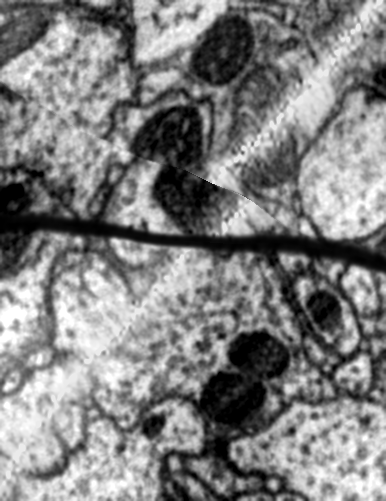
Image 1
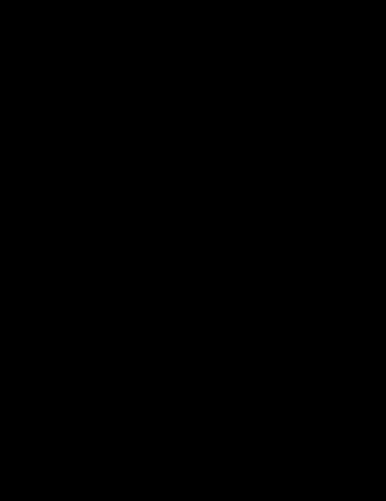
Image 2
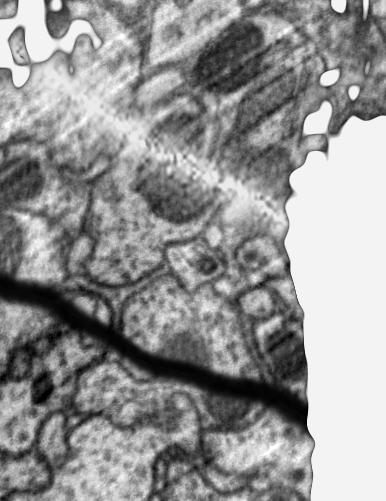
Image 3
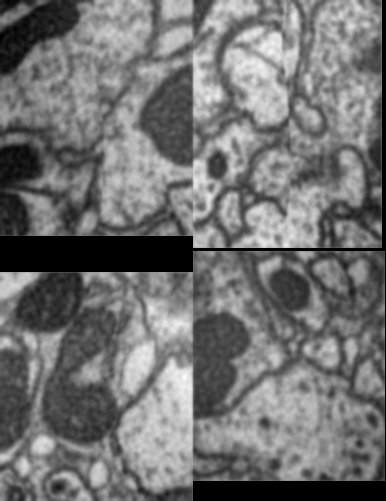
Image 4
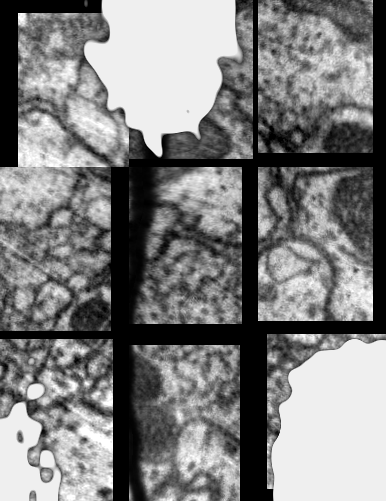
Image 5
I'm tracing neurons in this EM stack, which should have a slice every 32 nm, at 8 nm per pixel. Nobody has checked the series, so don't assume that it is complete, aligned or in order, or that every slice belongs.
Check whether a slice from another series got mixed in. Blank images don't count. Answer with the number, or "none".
none

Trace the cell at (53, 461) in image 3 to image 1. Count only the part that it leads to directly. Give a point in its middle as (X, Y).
(69, 424)

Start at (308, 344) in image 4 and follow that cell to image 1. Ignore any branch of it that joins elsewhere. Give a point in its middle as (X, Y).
(356, 376)

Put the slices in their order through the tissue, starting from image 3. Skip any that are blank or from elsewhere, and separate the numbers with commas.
3, 4, 5, 1

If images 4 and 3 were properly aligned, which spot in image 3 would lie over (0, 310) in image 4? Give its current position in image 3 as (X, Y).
(181, 68)

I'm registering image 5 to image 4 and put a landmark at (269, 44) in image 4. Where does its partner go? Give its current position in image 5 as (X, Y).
(286, 261)

